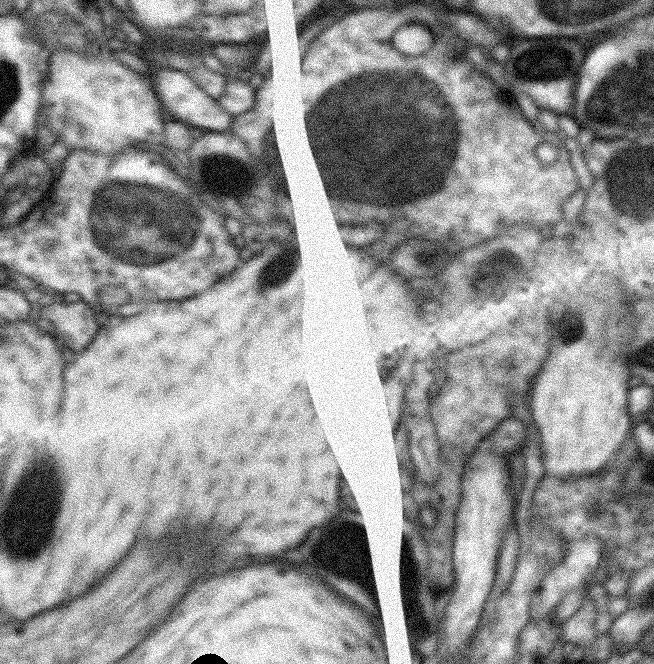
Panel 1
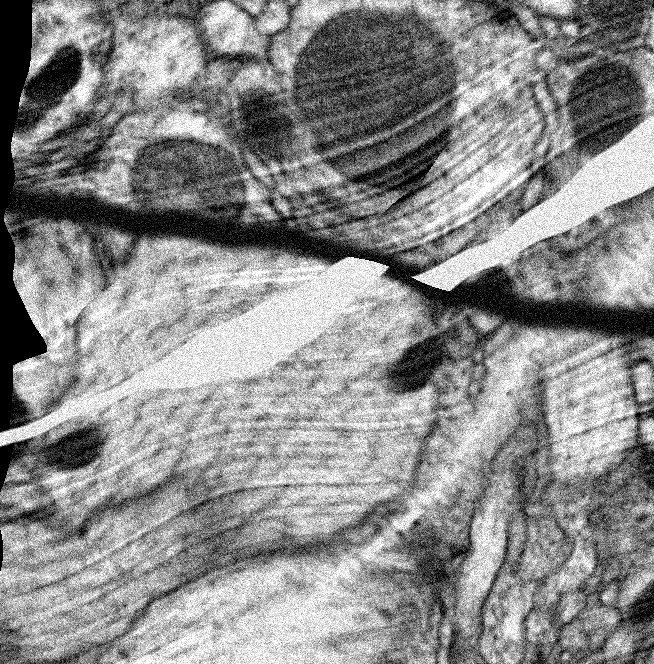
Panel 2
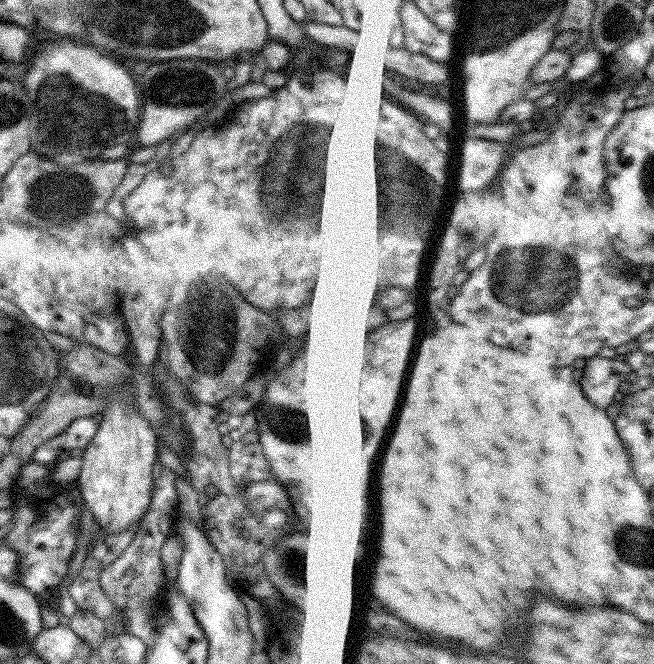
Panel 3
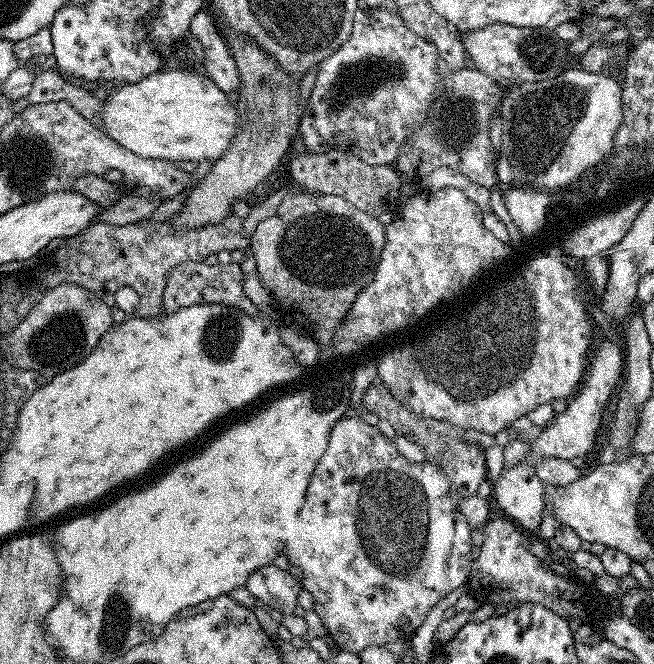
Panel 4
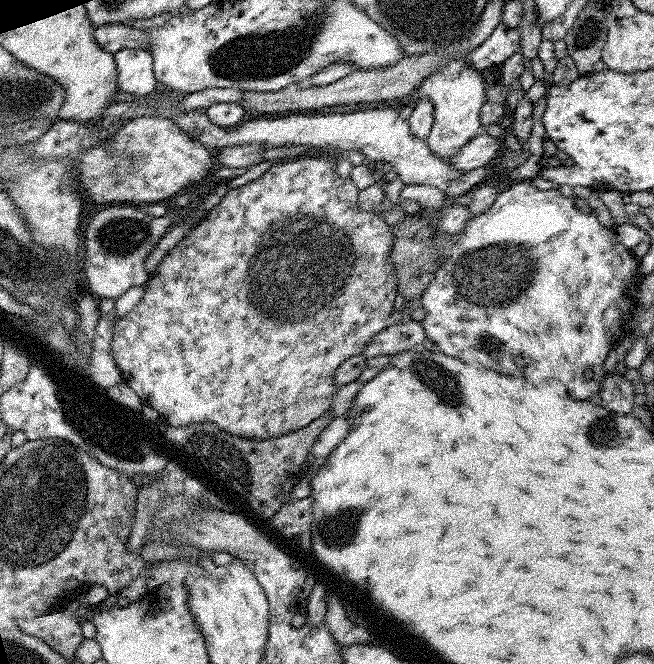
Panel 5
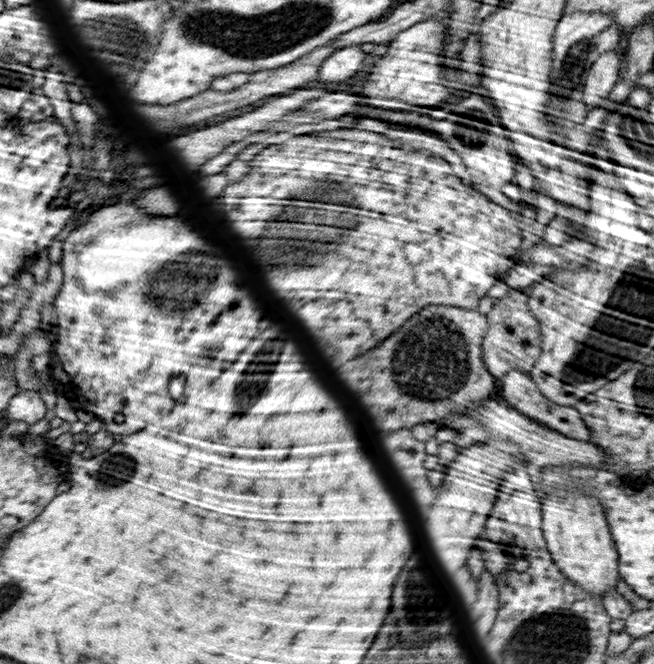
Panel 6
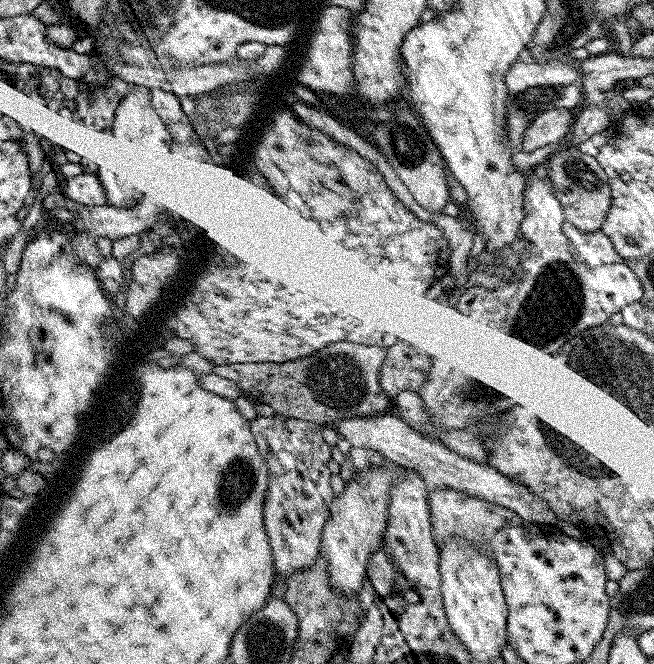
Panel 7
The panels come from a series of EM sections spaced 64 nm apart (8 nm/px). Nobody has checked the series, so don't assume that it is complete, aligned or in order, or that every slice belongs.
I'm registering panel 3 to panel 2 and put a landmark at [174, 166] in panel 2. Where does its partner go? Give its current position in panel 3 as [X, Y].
[545, 267]

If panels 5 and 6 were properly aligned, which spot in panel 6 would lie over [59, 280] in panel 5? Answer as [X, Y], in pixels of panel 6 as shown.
[537, 148]

